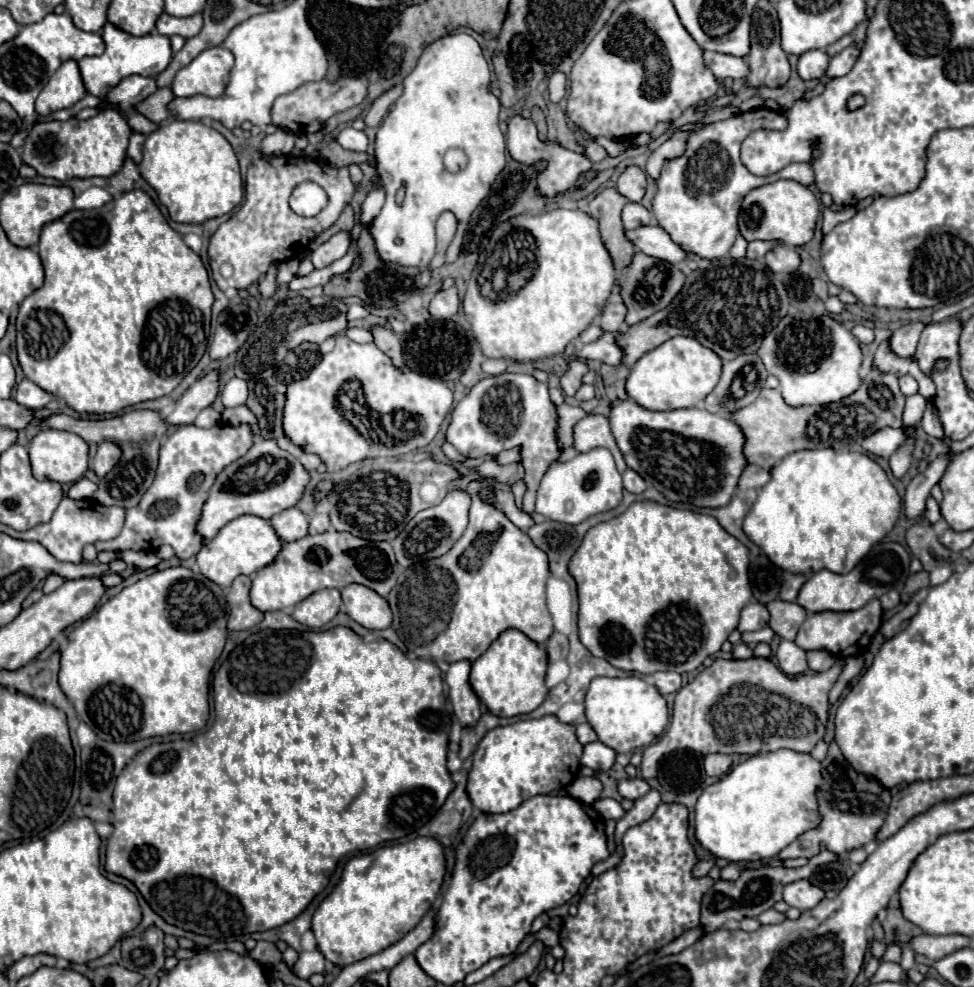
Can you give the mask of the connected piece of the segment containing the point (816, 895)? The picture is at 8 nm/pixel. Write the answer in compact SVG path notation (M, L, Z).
M798 880L784 888L784 902L788 906L798 908L800 912L814 908L822 898L824 898L824 890L812 886L808 880Z

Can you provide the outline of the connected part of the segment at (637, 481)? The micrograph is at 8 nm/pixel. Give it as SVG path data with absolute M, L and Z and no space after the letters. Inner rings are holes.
M626 470L624 474L622 474L622 478L624 478L624 488L628 490L628 492L632 492L632 494L642 494L644 490L646 490L646 482L634 472L634 470Z

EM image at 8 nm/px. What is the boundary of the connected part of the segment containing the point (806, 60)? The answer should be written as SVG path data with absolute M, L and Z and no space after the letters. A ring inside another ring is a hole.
M808 50L798 60L798 74L802 80L822 78L828 70L830 56L824 50Z

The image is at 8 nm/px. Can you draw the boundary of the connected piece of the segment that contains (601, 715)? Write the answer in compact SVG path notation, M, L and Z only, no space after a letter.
M636 676L626 678L594 678L586 692L586 718L598 734L598 740L618 754L646 748L668 724L668 706L662 694Z

